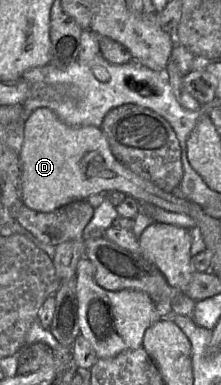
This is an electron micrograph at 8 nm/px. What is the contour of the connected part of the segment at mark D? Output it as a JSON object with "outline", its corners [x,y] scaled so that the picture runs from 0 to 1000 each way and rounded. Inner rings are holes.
{"outline":[[[208,278],[140,288],[109,317],[90,426],[100,525],[163,548],[226,551],[312,525],[394,517],[416,504],[543,496],[620,522],[670,525],[769,551],[864,564],[928,556],[905,532],[738,496],[520,413],[457,330],[308,325]]]}

